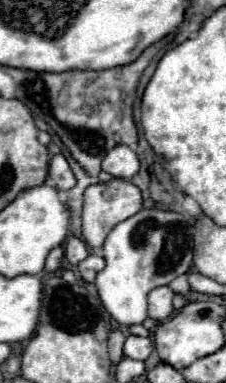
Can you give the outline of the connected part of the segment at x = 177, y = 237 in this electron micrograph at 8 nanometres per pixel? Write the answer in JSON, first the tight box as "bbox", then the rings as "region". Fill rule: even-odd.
{"bbox":[95,210,193,326],"region":[[[139,210],[135,216],[117,224],[103,244],[107,266],[97,274],[95,286],[105,310],[121,326],[143,324],[147,320],[147,294],[185,274],[193,260],[191,226],[177,212]]]}

